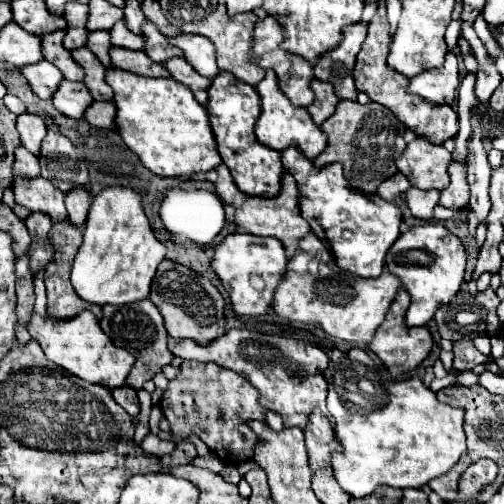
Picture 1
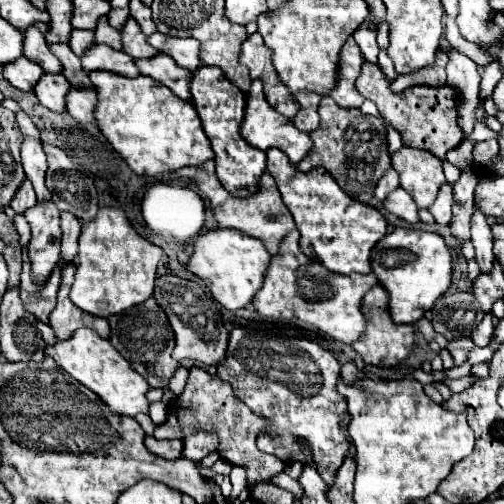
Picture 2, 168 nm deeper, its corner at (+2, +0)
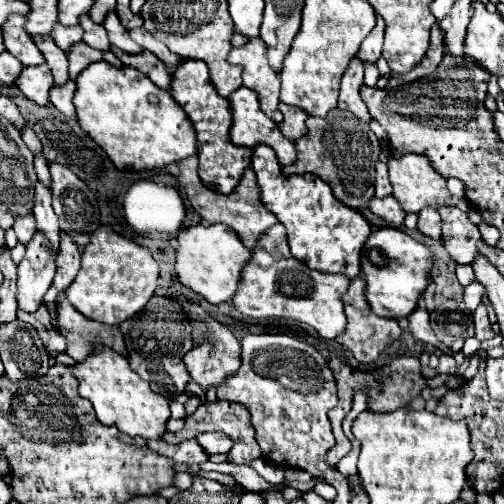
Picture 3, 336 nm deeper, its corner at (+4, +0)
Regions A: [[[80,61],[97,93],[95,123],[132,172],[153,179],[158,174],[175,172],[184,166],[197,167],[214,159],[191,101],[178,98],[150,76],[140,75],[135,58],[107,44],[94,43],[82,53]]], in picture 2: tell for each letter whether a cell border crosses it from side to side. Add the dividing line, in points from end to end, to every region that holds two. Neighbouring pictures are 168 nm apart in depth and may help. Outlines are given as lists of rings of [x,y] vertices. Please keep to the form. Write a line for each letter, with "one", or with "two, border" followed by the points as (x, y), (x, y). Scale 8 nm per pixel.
A: two, border (88, 73), (94, 69), (106, 69), (122, 75), (139, 75)

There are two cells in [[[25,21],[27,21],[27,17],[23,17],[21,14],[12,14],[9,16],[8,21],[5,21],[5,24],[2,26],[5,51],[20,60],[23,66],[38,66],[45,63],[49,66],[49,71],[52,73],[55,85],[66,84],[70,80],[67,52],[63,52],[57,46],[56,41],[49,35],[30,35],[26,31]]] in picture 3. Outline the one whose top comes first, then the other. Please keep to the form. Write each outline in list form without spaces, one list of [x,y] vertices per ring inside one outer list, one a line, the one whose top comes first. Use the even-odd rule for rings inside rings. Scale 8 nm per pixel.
[[[12,14],[2,26],[5,51],[15,56],[23,66],[38,66],[45,63],[44,56],[26,31],[27,17]]]
[[[49,35],[32,36],[35,45],[39,48],[41,55],[44,56],[45,64],[49,66],[55,85],[64,85],[70,80],[68,68],[69,60],[67,52],[63,52],[56,41]]]

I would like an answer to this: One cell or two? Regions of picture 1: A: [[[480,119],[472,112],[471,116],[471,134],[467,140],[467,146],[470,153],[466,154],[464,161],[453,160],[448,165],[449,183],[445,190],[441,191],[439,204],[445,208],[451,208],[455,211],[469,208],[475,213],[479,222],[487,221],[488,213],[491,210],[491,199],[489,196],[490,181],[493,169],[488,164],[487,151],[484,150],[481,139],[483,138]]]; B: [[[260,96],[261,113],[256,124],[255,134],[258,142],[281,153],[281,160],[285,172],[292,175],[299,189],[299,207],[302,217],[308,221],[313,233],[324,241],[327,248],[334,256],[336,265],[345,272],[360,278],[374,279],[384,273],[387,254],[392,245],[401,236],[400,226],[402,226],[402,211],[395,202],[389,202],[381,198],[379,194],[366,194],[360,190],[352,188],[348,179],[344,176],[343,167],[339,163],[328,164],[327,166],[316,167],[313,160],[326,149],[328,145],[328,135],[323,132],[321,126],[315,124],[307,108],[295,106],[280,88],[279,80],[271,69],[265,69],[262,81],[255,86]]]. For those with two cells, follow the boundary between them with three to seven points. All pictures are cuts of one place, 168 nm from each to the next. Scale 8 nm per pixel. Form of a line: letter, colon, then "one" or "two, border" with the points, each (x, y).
A: two, border (470, 153), (466, 160), (469, 204)
B: two, border (281, 153), (287, 147), (295, 145), (312, 161)

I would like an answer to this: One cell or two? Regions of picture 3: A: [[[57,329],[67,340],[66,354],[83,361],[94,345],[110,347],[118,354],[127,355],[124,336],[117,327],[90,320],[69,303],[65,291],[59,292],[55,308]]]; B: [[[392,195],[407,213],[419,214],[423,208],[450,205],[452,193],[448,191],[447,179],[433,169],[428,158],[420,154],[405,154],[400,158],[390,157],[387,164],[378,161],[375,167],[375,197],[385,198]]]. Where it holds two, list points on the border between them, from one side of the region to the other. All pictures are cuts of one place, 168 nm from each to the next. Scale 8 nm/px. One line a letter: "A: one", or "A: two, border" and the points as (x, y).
A: one
B: two, border (387, 164), (388, 179), (392, 188), (391, 194)

